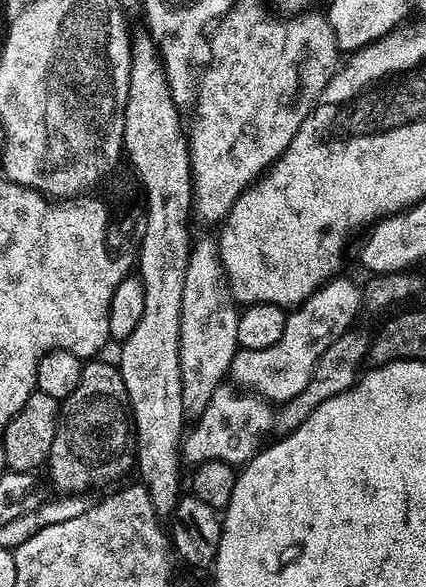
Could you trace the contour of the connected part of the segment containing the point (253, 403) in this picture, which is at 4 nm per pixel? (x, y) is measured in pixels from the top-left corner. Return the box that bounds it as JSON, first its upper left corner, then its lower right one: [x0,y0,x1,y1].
[183,384,275,464]

